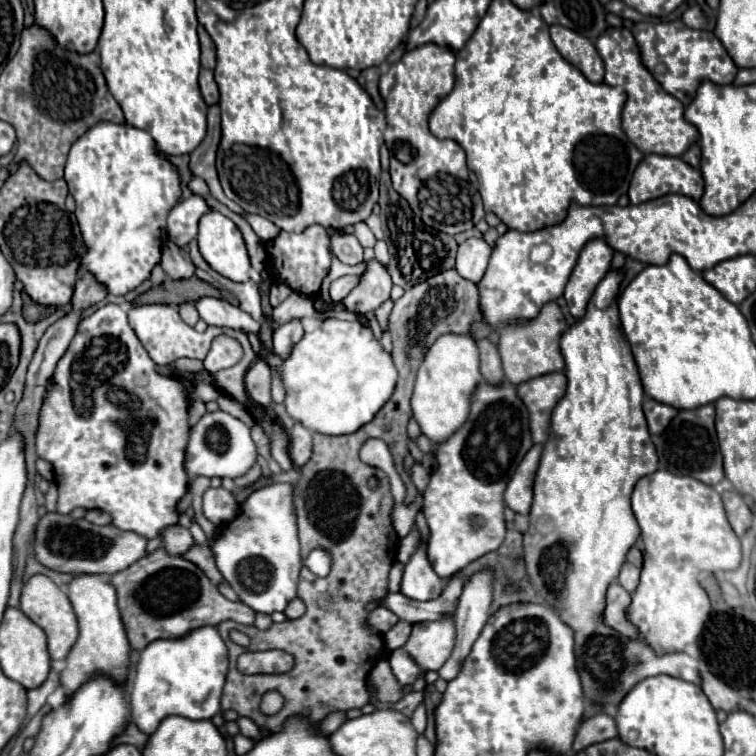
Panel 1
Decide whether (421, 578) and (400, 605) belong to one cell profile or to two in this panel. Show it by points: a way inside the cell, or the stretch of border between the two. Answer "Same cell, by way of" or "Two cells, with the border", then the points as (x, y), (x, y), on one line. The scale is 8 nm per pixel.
Two cells, with the border (400, 592), (405, 597), (415, 601), (432, 601), (441, 596), (445, 581)

